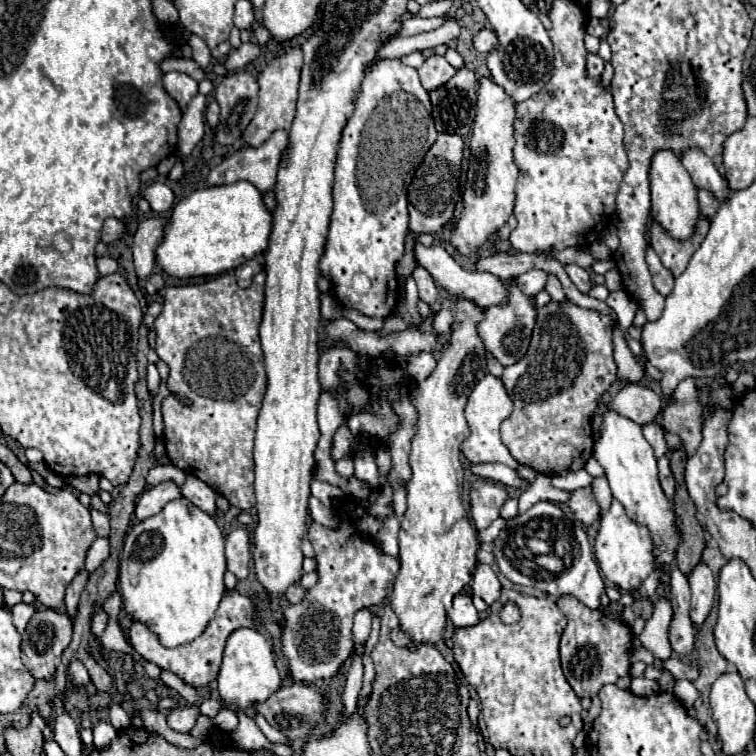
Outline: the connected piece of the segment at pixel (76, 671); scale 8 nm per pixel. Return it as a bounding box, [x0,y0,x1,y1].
[69,661,91,687]

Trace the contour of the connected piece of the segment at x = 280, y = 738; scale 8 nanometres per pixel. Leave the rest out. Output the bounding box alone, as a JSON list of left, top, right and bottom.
[255,713,289,743]

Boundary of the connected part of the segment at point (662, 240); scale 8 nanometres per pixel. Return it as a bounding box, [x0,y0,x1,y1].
[649,217,709,277]

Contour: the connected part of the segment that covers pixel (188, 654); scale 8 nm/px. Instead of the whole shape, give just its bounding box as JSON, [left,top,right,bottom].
[131,591,255,687]

